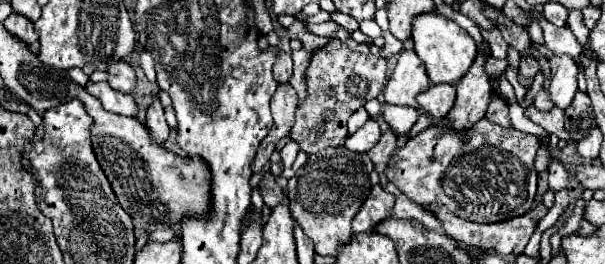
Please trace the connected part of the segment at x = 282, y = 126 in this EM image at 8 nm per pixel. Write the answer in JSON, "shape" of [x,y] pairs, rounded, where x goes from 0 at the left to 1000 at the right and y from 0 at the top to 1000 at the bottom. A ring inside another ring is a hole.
{"shape":[[[460,322],[453,367],[450,367],[450,443],[453,443],[453,481],[450,496],[436,519],[436,534],[430,542],[430,564],[423,580],[423,602],[417,617],[417,648],[430,655],[433,633],[446,610],[446,587],[456,564],[456,542],[466,519],[479,511],[483,489],[483,458],[486,458],[486,428],[489,428],[489,398],[493,398],[493,367],[489,345],[483,337],[483,322]]]}

